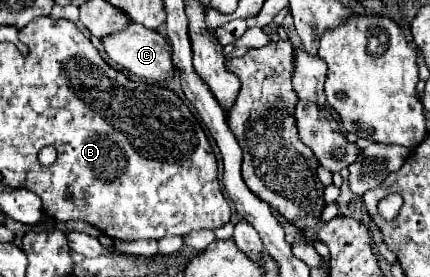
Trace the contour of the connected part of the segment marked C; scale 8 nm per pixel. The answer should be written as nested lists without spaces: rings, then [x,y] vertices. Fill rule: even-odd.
[[[130,22],[124,30],[118,30],[106,38],[102,38],[102,46],[106,50],[106,54],[110,56],[112,64],[128,70],[130,74],[138,76],[138,78],[146,78],[146,80],[170,80],[174,76],[174,64],[170,62],[170,48],[168,48],[168,40],[154,32],[144,28],[142,24]]]

